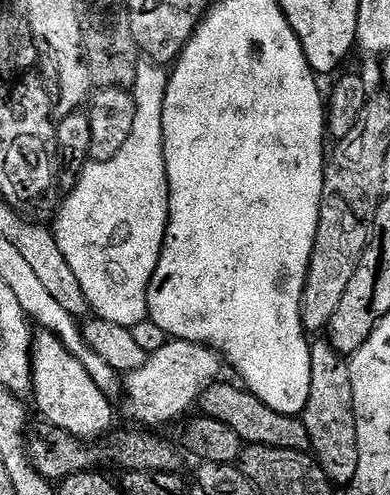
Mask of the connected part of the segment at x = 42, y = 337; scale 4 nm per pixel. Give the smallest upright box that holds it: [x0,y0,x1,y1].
[30,329,115,440]

